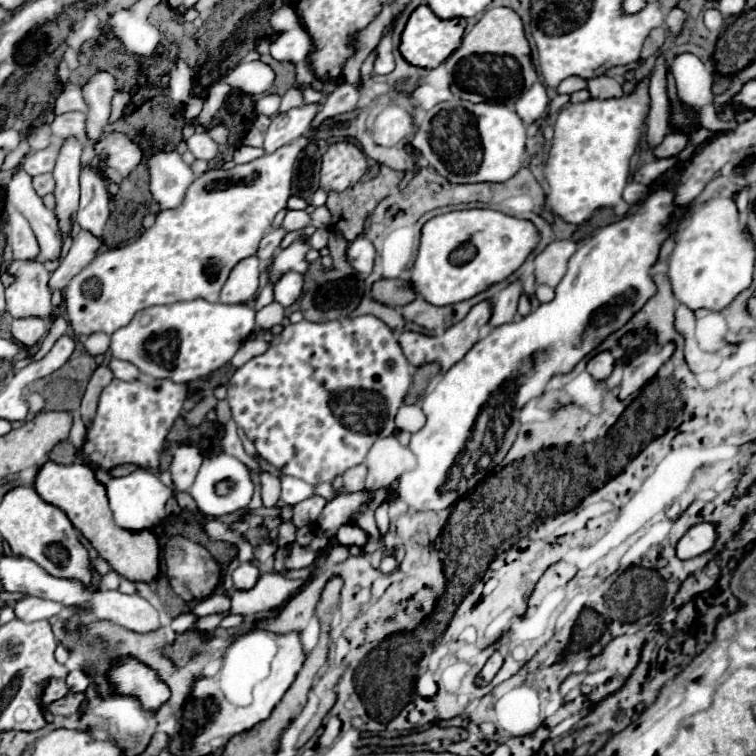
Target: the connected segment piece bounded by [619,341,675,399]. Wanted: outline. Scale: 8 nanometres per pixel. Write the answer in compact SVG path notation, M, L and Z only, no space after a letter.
M671 341L671 343L665 343L661 347L645 349L633 361L629 361L625 365L625 371L623 371L619 399L625 399L633 391L641 389L659 371L659 367L673 357L673 353L675 353L675 343Z

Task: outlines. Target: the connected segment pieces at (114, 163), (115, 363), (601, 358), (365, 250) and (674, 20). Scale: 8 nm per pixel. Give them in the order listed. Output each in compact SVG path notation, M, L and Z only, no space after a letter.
M105 133L97 143L97 153L107 155L107 165L127 177L143 159L141 147L121 133Z
M111 359L109 369L113 371L113 377L117 377L121 381L133 381L141 375L135 365L131 365L129 361L123 361L123 359Z
M601 351L601 353L597 353L597 355L591 357L591 361L587 363L587 371L595 379L603 381L603 379L607 379L611 375L613 365L615 365L615 357L611 355L611 351Z
M357 237L347 251L349 263L353 265L356 277L363 280L369 276L373 269L373 259L375 259L375 247L367 237Z
M673 7L665 15L665 29L669 31L669 35L677 37L677 35L681 35L685 21L687 21L687 13L681 7Z

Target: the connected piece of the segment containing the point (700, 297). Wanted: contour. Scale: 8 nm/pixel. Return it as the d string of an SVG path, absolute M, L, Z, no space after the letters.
M713 197L697 207L681 229L677 245L669 257L667 277L673 295L689 309L725 309L735 295L753 281L755 249L747 229L739 227L739 209L731 197Z

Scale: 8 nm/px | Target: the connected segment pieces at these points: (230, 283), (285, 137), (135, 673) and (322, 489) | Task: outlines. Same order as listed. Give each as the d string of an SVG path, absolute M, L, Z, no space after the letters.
M257 257L243 259L231 271L227 283L221 289L221 303L247 303L255 297L261 283L261 263Z
M303 103L285 113L277 113L265 133L265 143L263 143L265 153L269 155L281 145L287 145L289 141L301 137L319 111L321 111L319 103Z
M125 659L115 665L109 679L113 681L117 693L137 695L145 709L159 709L169 699L167 685L163 685L149 667L137 663L135 659Z
M325 481L325 483L321 483L321 485L315 485L315 495L323 497L325 501L331 501L331 499L337 497L339 493L345 493L345 491L343 491L343 489L335 489L331 481Z

